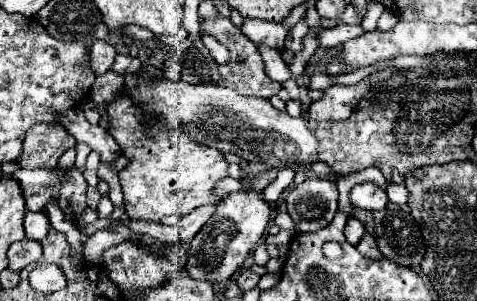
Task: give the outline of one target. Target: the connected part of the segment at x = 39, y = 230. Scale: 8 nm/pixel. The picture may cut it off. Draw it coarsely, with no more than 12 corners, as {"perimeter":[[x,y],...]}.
{"perimeter":[[25,213],[27,239],[41,241],[49,231],[45,213]]}

